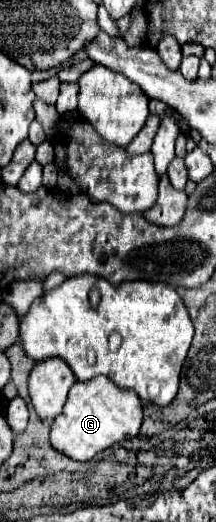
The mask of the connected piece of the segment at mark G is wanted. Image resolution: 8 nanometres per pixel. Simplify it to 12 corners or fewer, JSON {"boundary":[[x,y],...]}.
{"boundary":[[105,377],[75,381],[51,447],[75,461],[139,433],[141,399]]}

